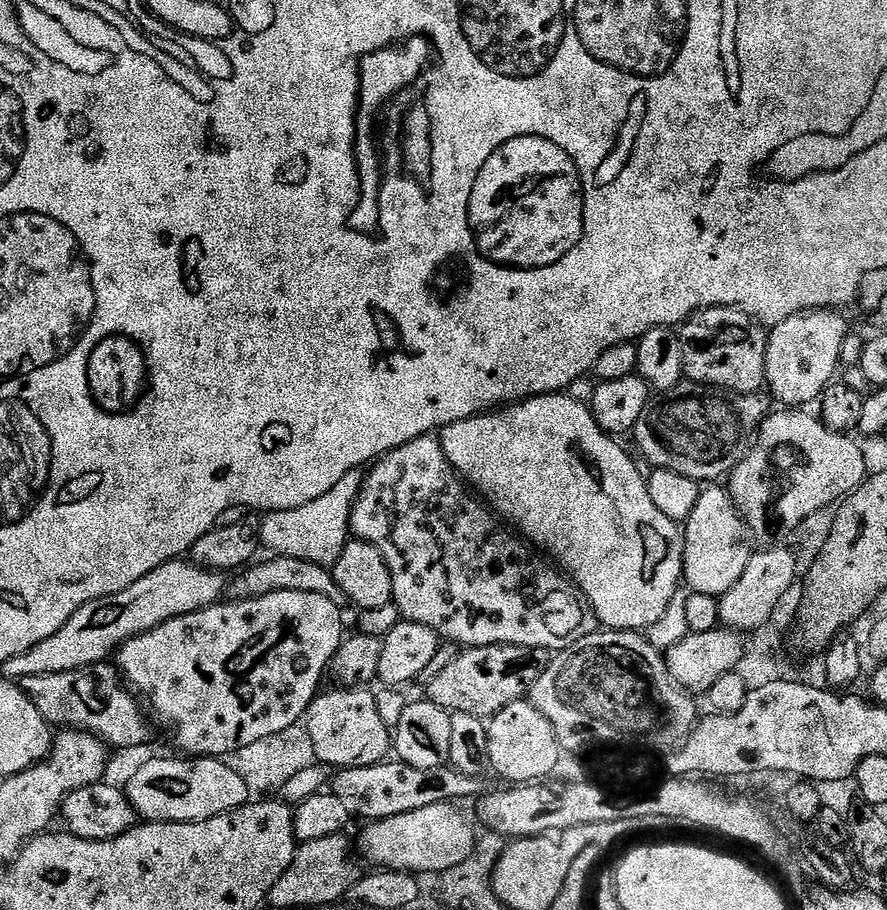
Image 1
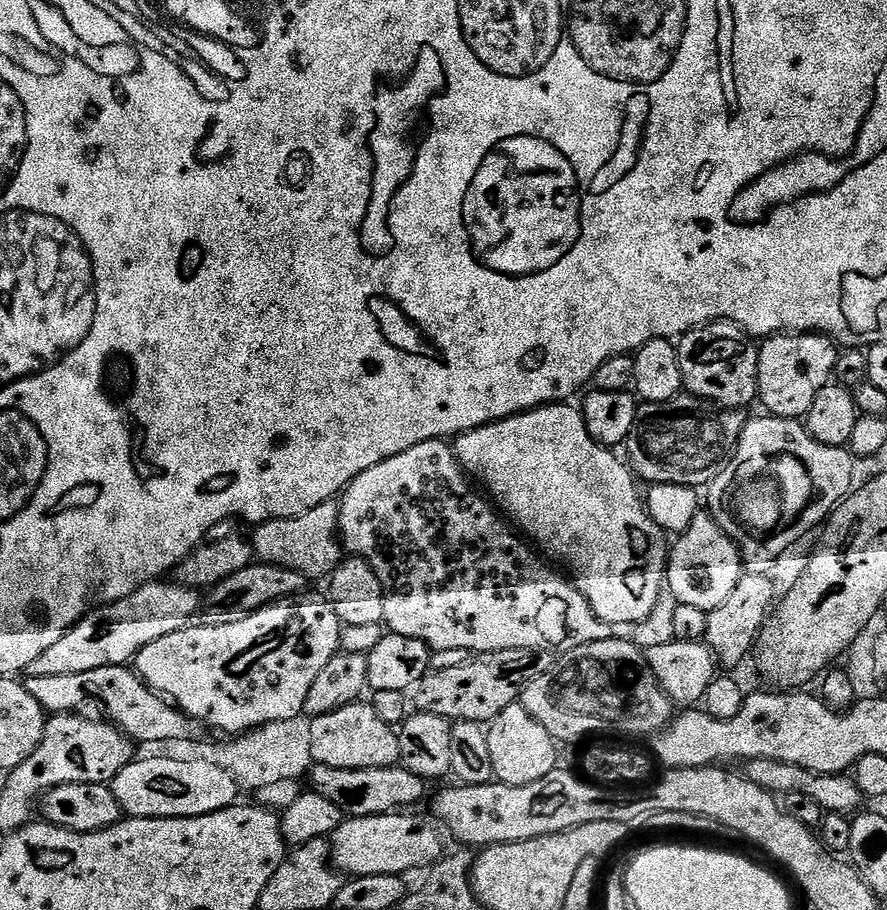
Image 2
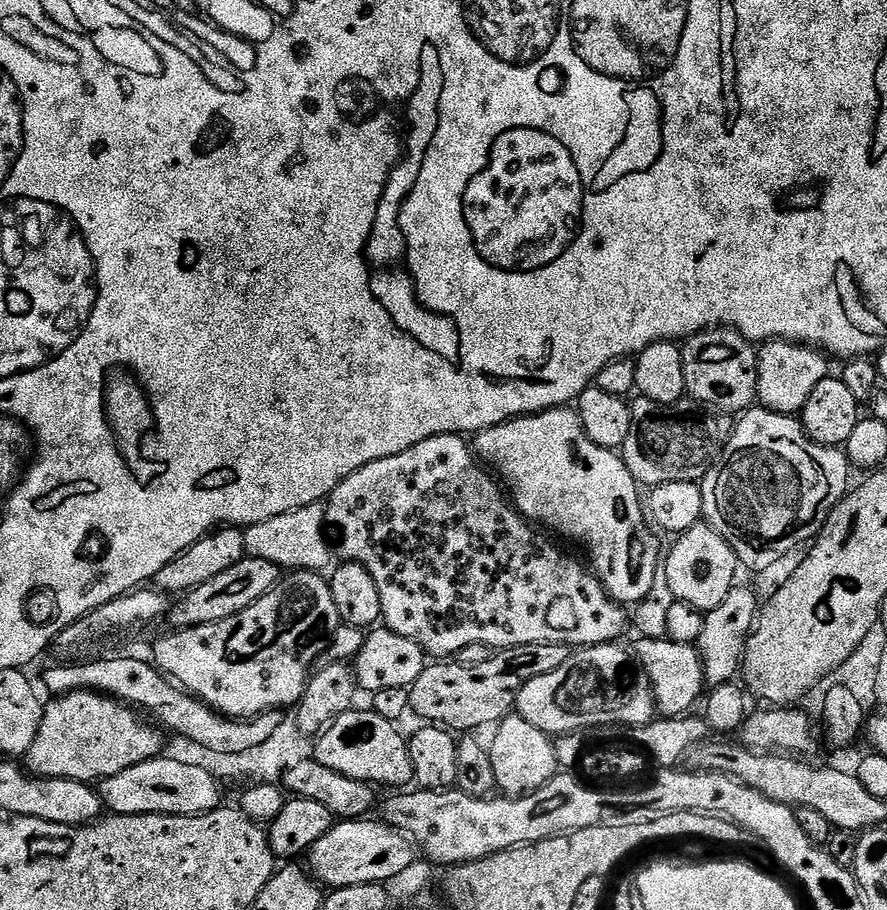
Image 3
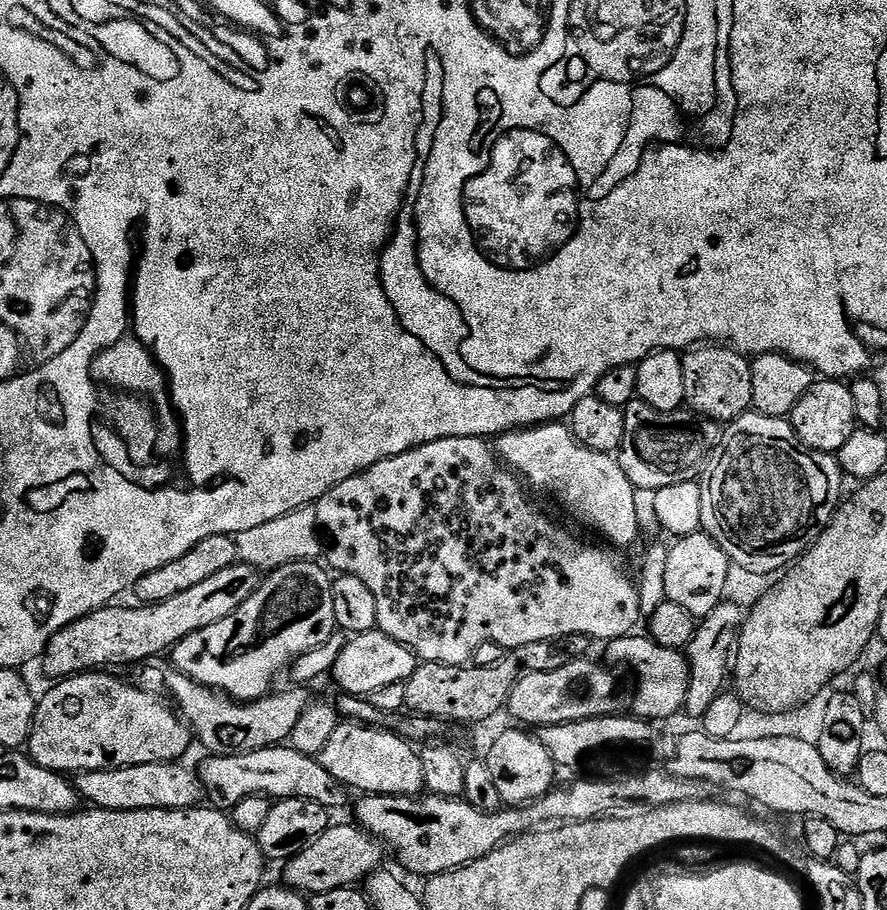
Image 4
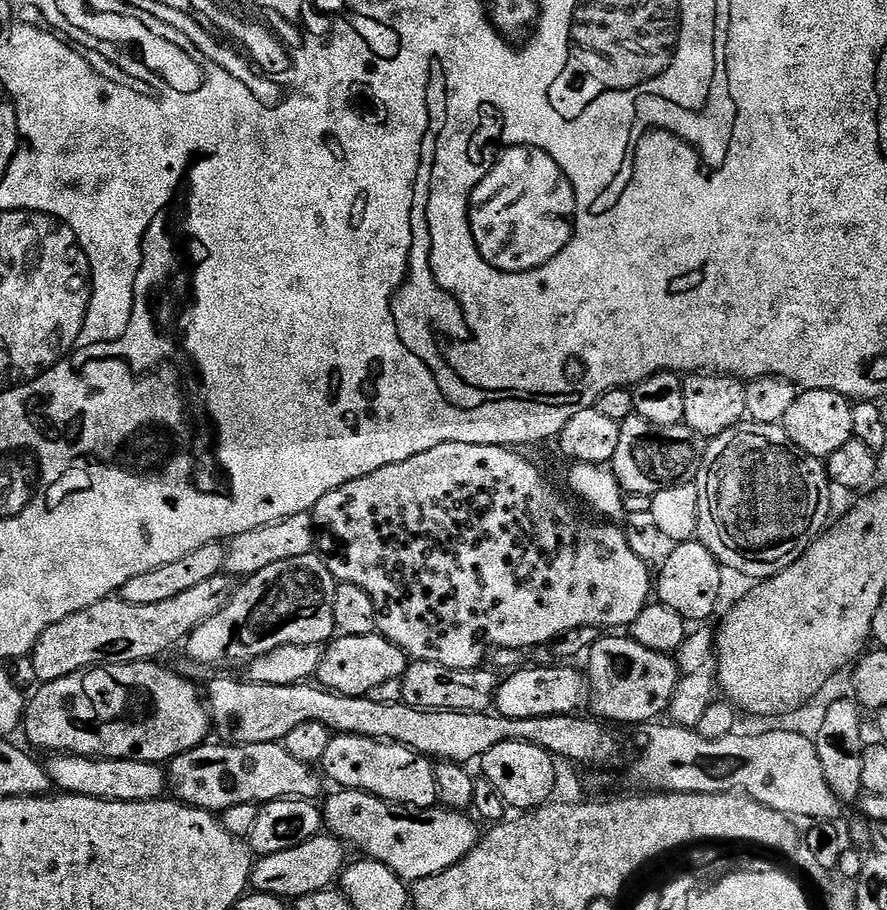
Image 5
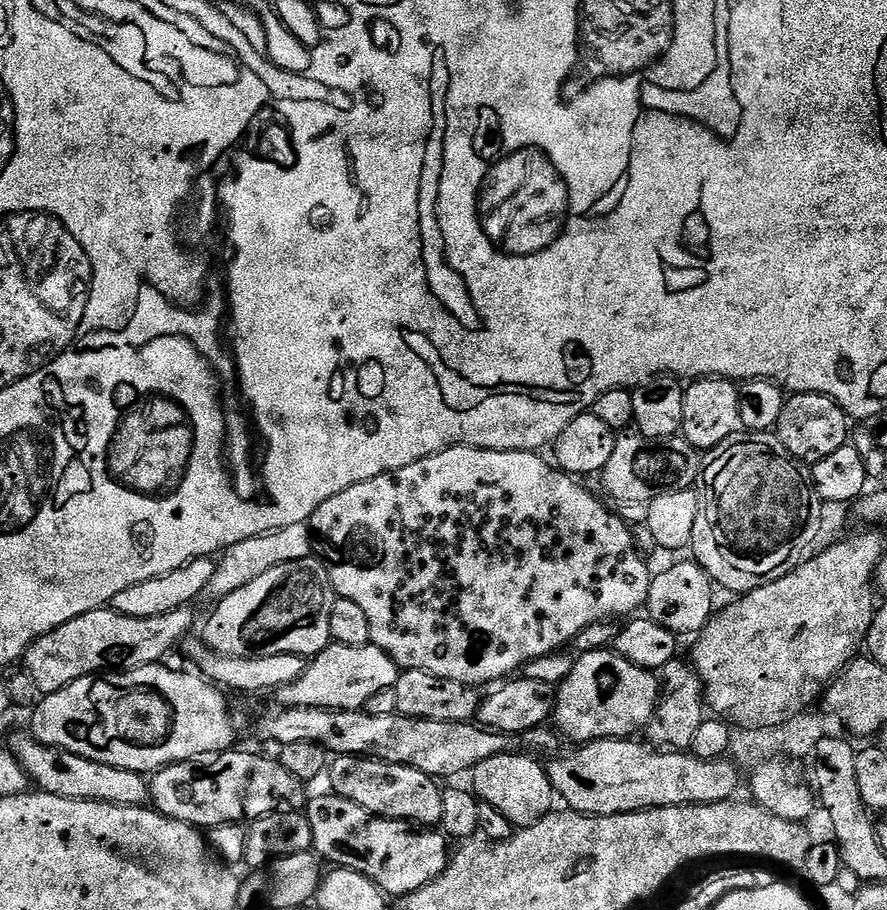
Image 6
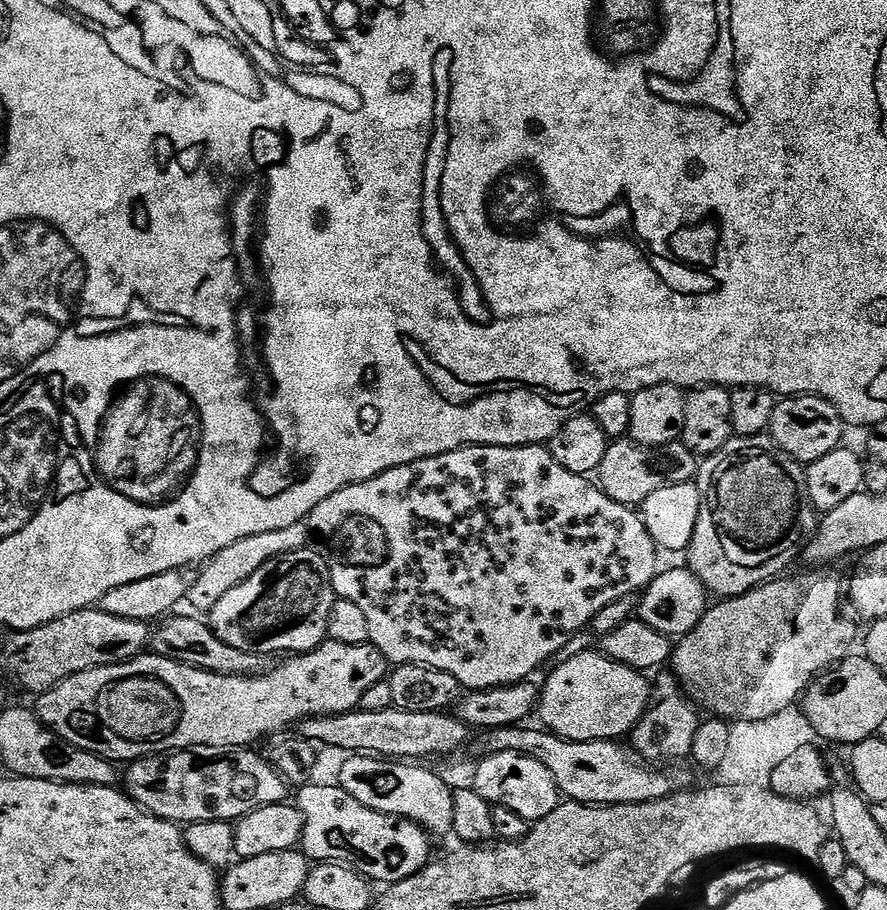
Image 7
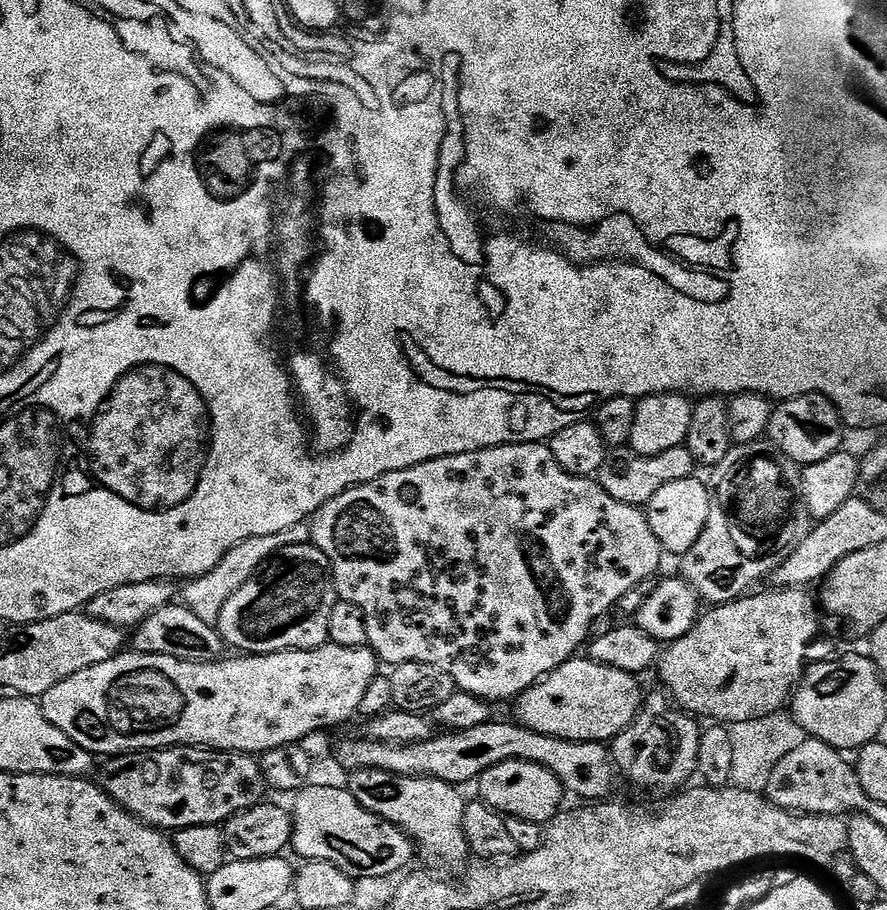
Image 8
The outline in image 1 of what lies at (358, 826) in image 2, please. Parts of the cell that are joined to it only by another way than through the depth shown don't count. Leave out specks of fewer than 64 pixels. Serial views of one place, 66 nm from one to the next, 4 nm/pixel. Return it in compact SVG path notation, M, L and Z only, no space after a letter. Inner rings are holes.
M455 803L435 804L422 806L422 810L410 810L410 814L373 820L361 834L360 844L358 840L359 855L364 855L376 870L443 874L446 870L458 866L458 862L466 862L478 839L477 823L464 816L460 808L463 807Z

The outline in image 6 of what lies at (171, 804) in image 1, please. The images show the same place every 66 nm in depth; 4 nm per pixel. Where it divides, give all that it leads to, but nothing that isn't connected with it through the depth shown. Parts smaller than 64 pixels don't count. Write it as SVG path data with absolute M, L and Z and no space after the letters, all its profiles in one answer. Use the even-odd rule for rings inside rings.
M27 731L11 733L10 751L29 781L39 791L58 794L62 798L78 798L79 800L102 800L111 804L143 805L149 799L148 783L138 772L127 772L124 768L106 766L102 762L94 762L82 758L62 748L51 748L36 741L35 736Z

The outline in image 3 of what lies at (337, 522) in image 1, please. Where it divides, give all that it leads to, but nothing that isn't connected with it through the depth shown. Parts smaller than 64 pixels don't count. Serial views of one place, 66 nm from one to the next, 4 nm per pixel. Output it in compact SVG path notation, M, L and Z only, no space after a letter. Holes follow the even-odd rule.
M323 503L299 508L297 512L278 514L266 522L249 524L243 529L246 553L254 558L266 558L281 570L323 573L324 567L334 560L334 552L326 535L326 508Z

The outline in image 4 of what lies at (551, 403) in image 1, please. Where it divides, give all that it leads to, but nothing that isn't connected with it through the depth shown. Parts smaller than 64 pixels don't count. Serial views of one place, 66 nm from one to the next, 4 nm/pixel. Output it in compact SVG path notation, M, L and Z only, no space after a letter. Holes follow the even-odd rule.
M567 423L537 424L503 433L495 441L494 448L501 461L533 493L549 492L570 515L597 528L609 545L632 544L636 535L641 535L642 529L634 506L636 489L620 469L619 459L607 452L595 452L582 446Z

